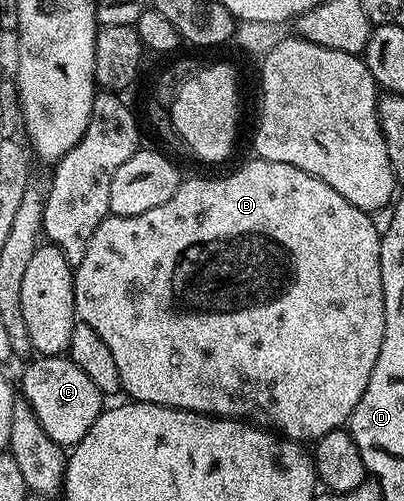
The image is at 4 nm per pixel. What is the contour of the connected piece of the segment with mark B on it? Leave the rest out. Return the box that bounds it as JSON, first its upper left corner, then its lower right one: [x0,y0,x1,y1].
[73,157,385,444]

